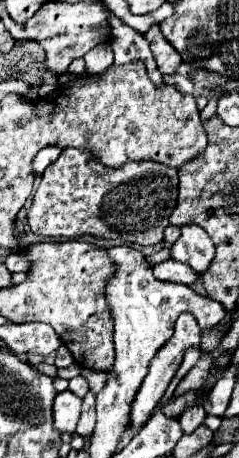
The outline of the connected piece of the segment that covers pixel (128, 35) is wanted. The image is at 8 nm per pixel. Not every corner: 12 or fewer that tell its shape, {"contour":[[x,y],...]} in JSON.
{"contour":[[111,18],[115,66],[139,60],[149,78],[161,84],[161,72],[149,42],[137,30]]}

